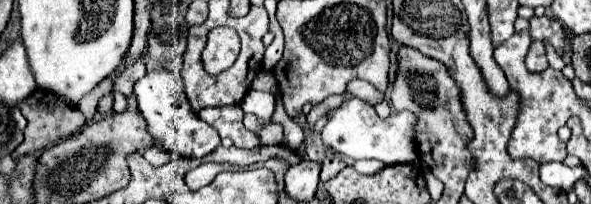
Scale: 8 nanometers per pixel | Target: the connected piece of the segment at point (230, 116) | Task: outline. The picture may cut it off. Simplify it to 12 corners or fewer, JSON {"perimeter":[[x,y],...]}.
{"perimeter":[[240,105],[208,107],[200,119],[236,147],[254,149],[258,135],[242,125]]}

